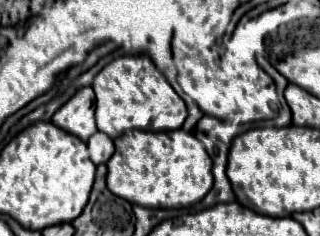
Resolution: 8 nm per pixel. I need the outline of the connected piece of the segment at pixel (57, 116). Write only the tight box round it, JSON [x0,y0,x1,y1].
[52,87,96,141]

